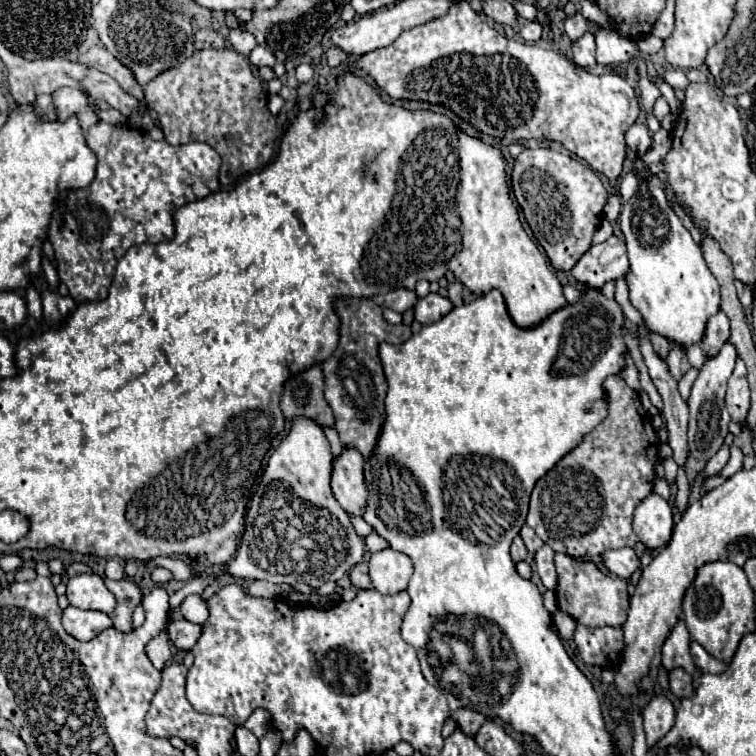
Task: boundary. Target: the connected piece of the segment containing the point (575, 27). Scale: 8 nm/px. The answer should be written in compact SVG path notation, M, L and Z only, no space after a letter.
M576 11L574 17L566 17L564 19L564 31L568 33L568 37L572 41L578 39L586 29L588 29L588 25L586 25L586 19L584 19L584 15L580 11Z

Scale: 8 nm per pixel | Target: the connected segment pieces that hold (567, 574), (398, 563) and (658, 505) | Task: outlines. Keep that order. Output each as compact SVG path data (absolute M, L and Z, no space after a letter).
M556 553L556 573L558 573L558 585L556 585L556 599L558 609L568 613L574 621L584 623L588 627L622 627L626 621L626 611L630 607L626 581L620 577L608 577L604 575L592 561L580 561L566 553Z
M384 549L378 553L372 553L370 561L370 577L372 585L382 595L396 595L408 587L408 581L412 577L412 561L406 557L406 553L398 553L394 549Z
M650 493L634 511L634 533L646 549L658 551L672 537L672 507L656 493Z

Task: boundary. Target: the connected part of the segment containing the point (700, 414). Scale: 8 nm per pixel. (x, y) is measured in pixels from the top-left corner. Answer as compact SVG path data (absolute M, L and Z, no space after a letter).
M726 341L722 345L722 349L714 355L708 357L706 363L702 365L694 385L692 385L692 395L688 399L688 407L690 407L690 425L688 425L688 445L690 445L690 453L696 459L708 461L724 443L724 437L728 433L728 423L730 423L730 415L726 411L724 405L724 395L726 395L726 383L728 377L734 369L736 363L736 349L734 345L730 345L730 341Z

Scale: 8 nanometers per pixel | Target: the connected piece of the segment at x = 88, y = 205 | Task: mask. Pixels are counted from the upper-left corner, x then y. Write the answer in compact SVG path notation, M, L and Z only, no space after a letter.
M62 87L52 93L52 99L54 99L54 105L58 107L60 119L68 119L72 113L78 115L86 141L98 157L98 167L96 167L96 177L92 185L70 191L66 201L66 213L62 217L58 211L54 213L50 223L50 243L56 253L58 275L62 283L68 287L72 299L76 303L102 301L108 297L108 289L110 289L118 259L132 245L140 245L140 243L156 245L156 243L170 241L174 237L174 211L190 201L204 199L206 195L216 193L220 189L218 169L222 159L206 143L186 143L186 145L172 147L166 141L154 141L144 129L140 131L118 129L114 125L108 125L100 121L100 117L94 111L88 109L88 99L78 89Z

